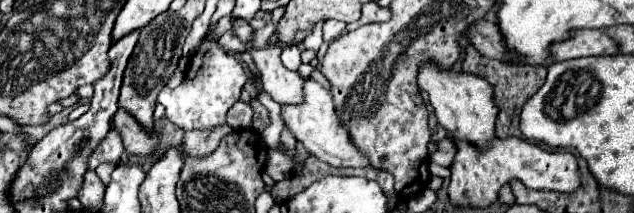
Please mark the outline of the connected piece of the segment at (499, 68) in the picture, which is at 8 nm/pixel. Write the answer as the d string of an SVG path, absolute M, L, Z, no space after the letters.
M466 46L466 58L462 64L464 72L472 72L482 76L484 80L488 80L494 88L494 102L500 108L500 114L496 118L496 136L498 138L506 138L506 136L520 136L520 112L526 104L526 100L530 100L530 96L534 96L538 92L538 88L544 84L546 80L546 68L538 66L538 68L530 68L530 66L516 66L516 64L504 64L500 60L492 60L486 58L482 54L476 52L474 46Z

